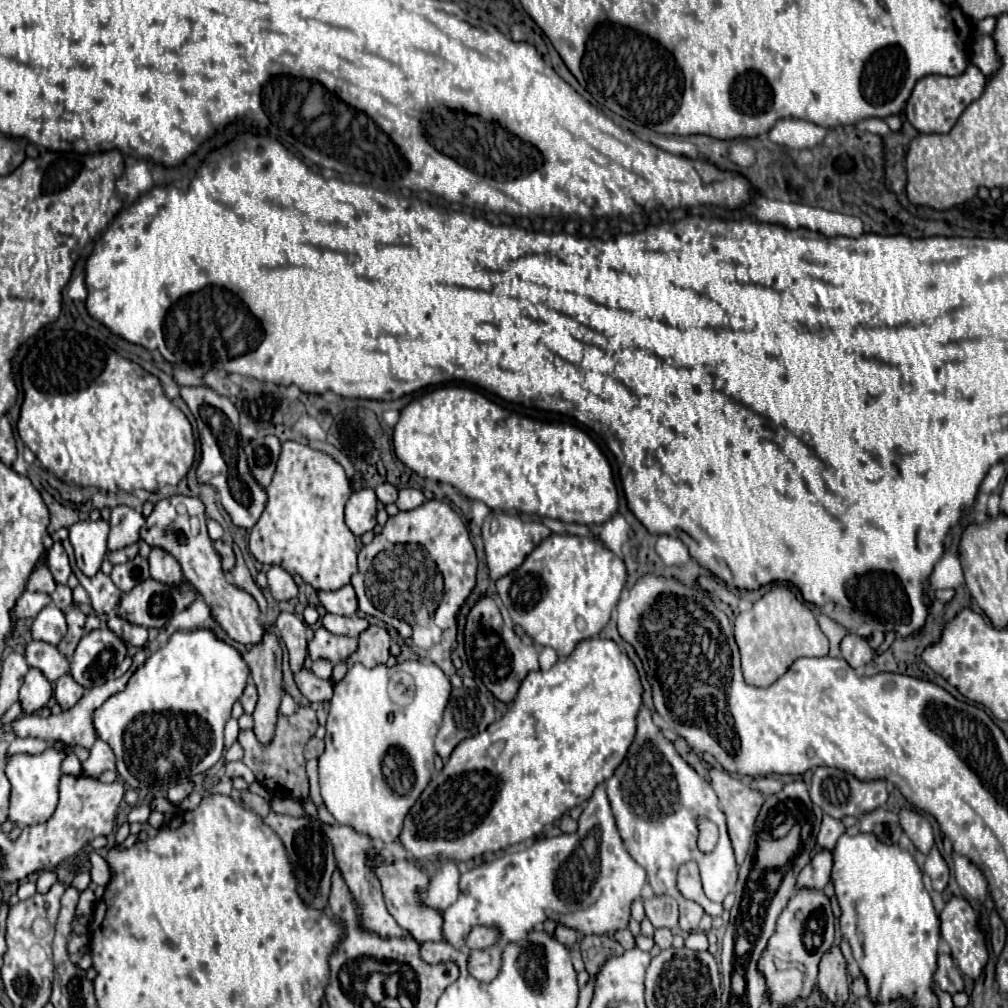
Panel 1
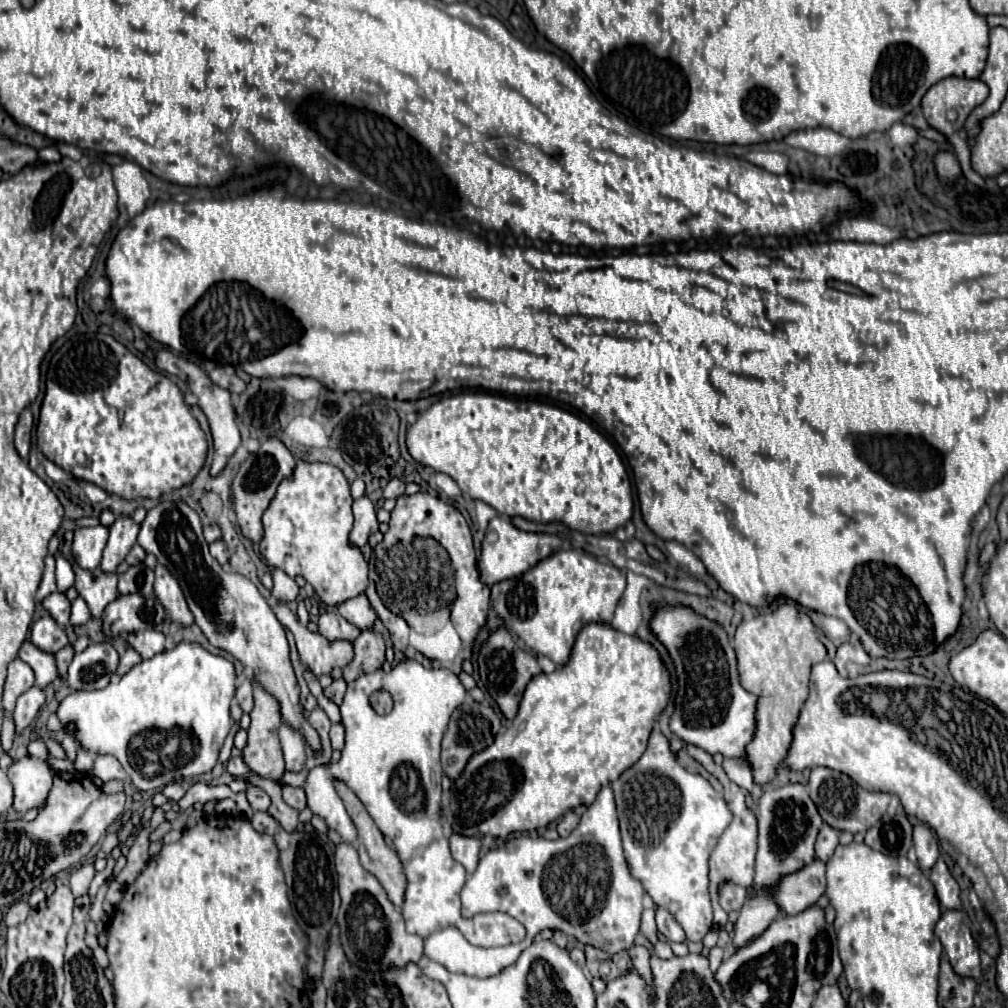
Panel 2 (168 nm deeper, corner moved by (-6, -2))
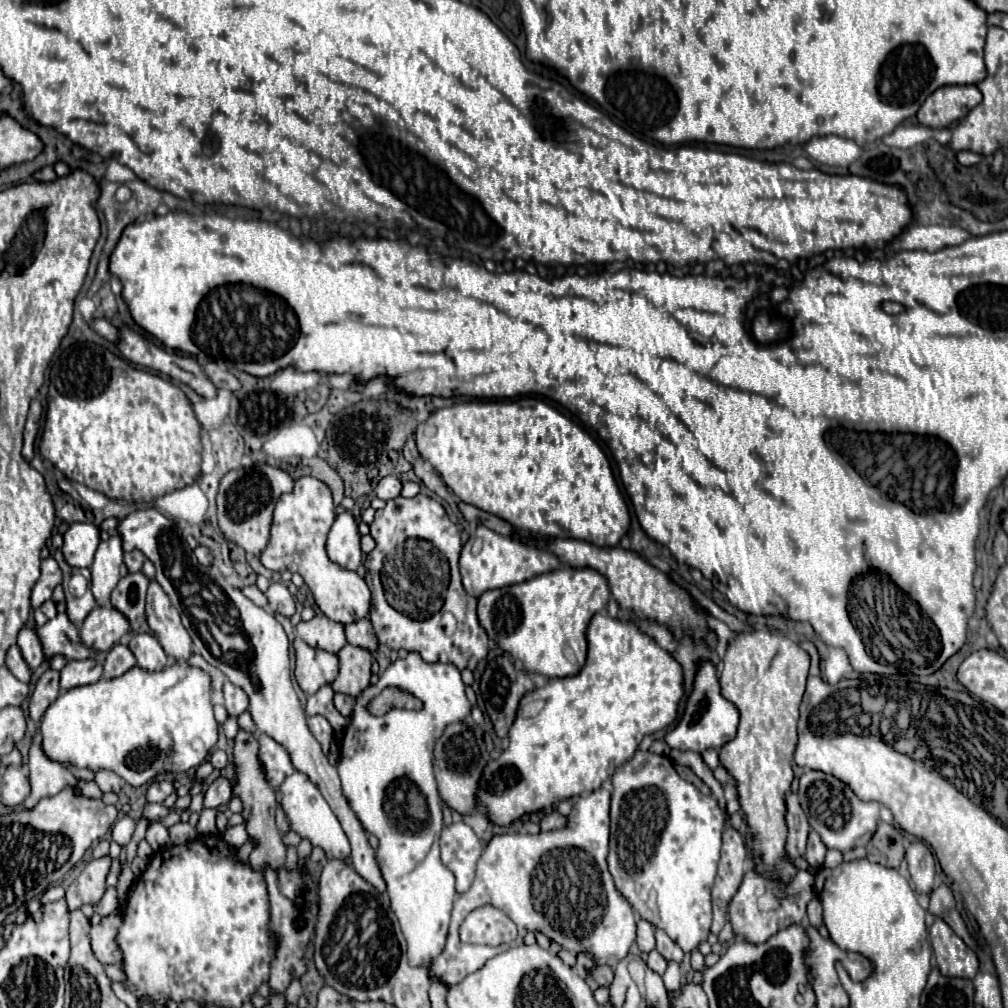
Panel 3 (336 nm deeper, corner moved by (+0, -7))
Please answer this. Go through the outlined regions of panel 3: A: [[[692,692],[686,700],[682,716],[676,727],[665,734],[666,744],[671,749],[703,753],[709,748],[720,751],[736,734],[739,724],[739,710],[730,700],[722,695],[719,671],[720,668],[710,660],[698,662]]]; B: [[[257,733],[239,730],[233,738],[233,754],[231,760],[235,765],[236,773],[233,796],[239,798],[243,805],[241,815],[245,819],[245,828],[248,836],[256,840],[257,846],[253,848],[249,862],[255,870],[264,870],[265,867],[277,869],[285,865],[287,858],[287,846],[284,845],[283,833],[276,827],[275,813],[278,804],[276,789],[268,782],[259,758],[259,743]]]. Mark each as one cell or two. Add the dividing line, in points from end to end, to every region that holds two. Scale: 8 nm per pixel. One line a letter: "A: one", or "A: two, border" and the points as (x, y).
A: one
B: one

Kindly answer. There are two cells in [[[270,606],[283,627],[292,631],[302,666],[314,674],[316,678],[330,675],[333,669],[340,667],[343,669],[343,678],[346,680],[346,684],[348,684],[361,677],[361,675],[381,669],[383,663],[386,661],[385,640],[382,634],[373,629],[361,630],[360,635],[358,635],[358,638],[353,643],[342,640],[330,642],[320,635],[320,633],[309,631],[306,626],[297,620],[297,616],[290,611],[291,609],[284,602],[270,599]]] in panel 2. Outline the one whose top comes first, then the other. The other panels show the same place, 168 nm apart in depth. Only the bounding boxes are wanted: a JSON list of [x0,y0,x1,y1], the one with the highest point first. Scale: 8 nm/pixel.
[[270,599,354,678],[343,629,386,684]]

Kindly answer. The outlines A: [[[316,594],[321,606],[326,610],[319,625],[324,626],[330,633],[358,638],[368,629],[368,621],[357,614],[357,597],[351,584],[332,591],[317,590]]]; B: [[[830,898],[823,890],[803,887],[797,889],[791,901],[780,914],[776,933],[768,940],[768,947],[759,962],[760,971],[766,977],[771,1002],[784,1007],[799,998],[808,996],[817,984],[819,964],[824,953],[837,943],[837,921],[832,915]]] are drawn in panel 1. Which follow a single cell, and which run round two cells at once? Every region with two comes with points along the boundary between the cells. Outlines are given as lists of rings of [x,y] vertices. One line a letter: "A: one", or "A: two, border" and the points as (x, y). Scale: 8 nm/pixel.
A: two, border (326, 612), (343, 615), (356, 614)
B: one

